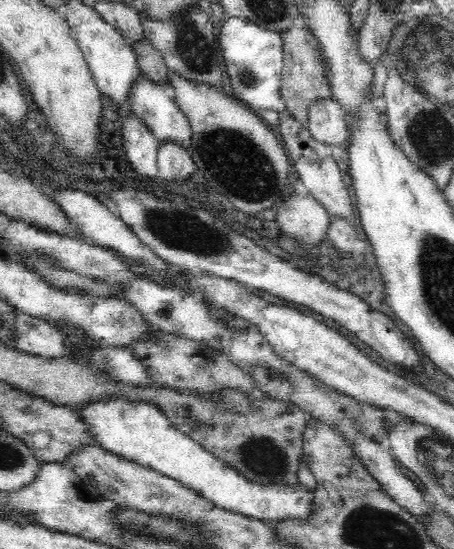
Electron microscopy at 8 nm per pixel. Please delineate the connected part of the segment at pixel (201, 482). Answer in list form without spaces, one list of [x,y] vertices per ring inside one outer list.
[[[97,400],[85,408],[75,410],[81,420],[91,428],[91,436],[97,444],[113,454],[119,454],[125,460],[147,466],[161,472],[173,480],[179,480],[183,486],[199,492],[203,498],[211,500],[215,508],[229,510],[261,522],[287,522],[287,520],[305,520],[313,512],[313,494],[301,484],[295,488],[289,486],[261,486],[247,482],[245,476],[239,476],[237,470],[223,464],[223,460],[211,456],[203,446],[185,434],[177,432],[165,416],[161,416],[155,404],[127,402],[127,400]]]

